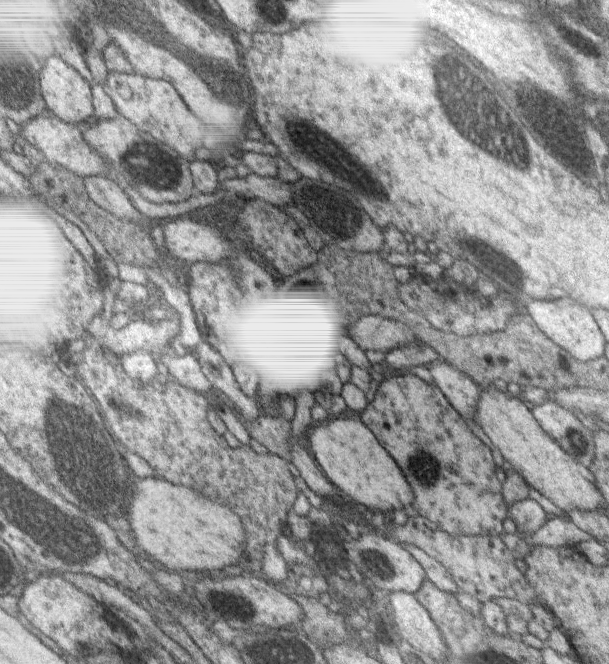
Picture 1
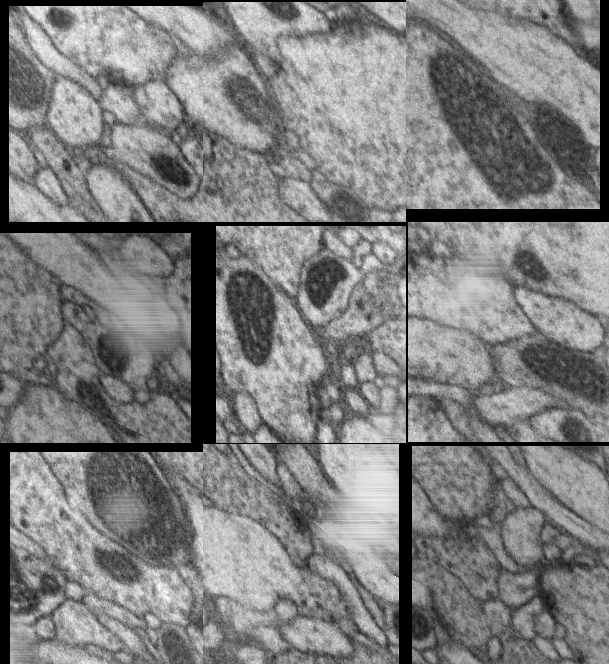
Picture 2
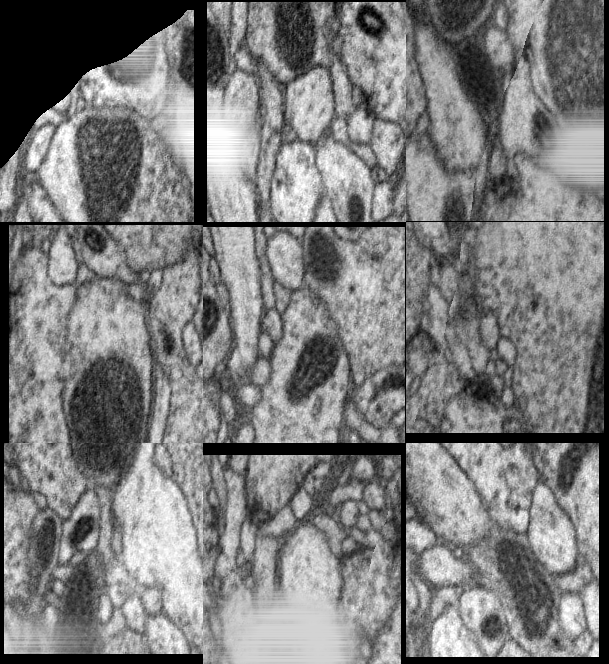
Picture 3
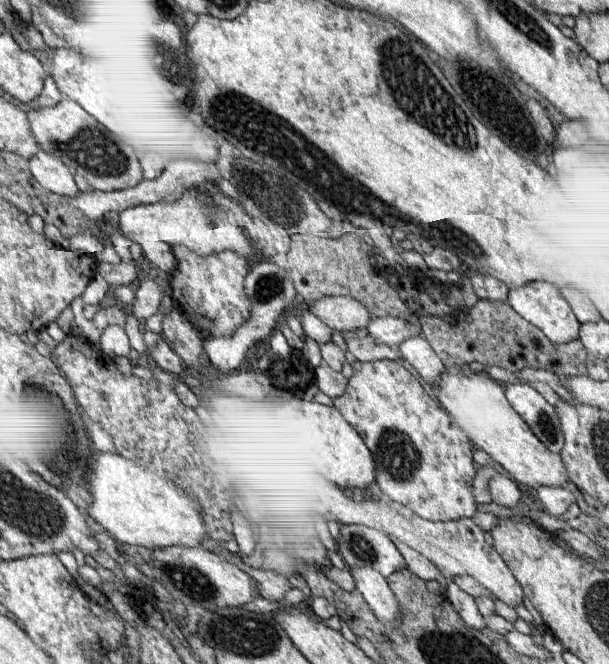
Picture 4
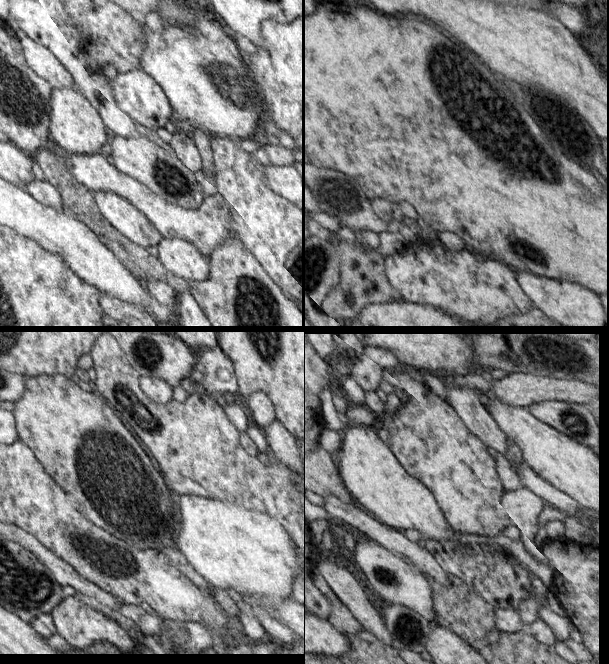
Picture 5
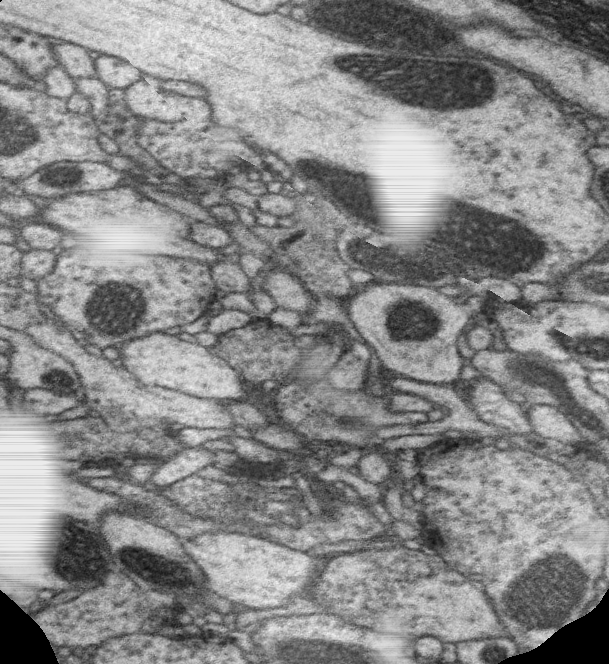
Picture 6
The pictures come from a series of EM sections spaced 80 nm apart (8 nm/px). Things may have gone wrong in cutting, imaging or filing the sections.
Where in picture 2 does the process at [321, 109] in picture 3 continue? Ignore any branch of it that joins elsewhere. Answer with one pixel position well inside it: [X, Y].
[76, 115]

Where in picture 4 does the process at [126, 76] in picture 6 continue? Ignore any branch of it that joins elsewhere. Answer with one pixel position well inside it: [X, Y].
[602, 340]

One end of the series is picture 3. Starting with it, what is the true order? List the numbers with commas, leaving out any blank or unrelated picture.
3, 2, 5, 1, 4, 6

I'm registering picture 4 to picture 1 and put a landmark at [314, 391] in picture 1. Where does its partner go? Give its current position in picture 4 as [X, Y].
[290, 375]

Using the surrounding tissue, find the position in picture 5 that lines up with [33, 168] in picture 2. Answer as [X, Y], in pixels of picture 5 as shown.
[41, 187]

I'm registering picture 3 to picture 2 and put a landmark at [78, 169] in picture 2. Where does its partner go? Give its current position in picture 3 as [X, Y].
[279, 139]

